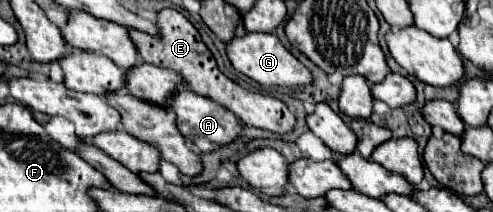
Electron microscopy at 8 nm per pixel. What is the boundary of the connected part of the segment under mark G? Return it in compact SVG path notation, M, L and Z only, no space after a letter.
M247 33L243 37L233 37L227 43L227 57L231 65L257 81L259 85L275 85L275 87L299 87L299 85L309 85L311 83L311 73L305 65L301 65L277 39L273 33Z

